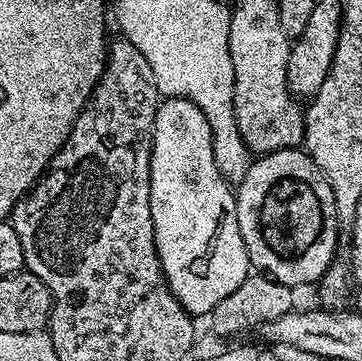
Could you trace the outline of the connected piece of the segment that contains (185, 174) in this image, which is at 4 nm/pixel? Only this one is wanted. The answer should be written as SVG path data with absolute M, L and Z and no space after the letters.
M165 98L159 109L156 110L154 133L152 134L152 156L150 157L150 211L154 221L154 233L156 234L156 252L160 258L168 288L172 290L174 297L184 306L184 310L189 315L193 317L199 317L199 315L211 316L213 309L218 305L218 301L230 297L230 293L234 293L234 289L238 289L238 285L242 285L242 281L250 273L250 264L246 253L246 245L242 241L242 233L238 229L235 190L230 186L228 180L222 177L222 173L214 161L210 121L206 119L206 113L202 113L202 109L198 109L198 105L194 105L194 101Z

